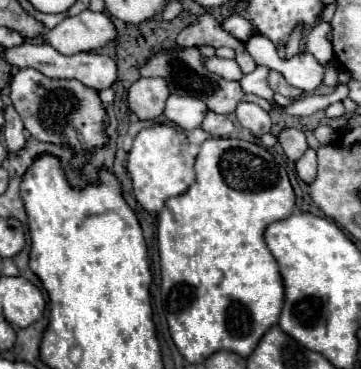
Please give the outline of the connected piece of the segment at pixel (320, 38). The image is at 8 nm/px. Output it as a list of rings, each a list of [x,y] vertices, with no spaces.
[[[319,21],[315,23],[315,27],[309,31],[307,39],[305,39],[305,51],[309,51],[317,61],[331,61],[333,55],[333,45],[327,39],[327,35],[331,33],[331,23],[327,21]]]

